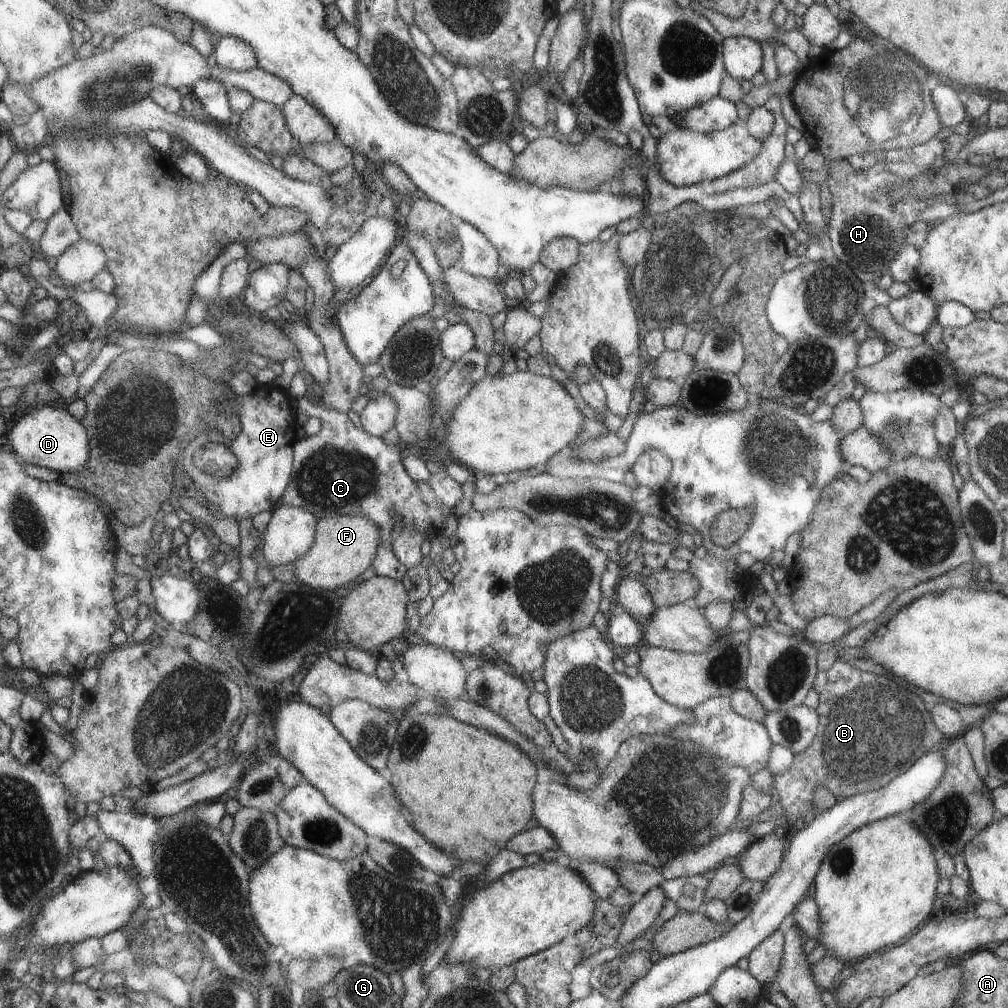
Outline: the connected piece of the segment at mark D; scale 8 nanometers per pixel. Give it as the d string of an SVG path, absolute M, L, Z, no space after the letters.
M63 403L45 405L17 417L15 422L11 423L6 438L22 463L51 468L61 475L81 472L92 452L88 429L82 421L76 420L67 412Z

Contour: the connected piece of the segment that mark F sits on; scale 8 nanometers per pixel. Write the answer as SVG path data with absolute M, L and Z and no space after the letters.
M339 514L319 519L317 536L311 550L294 562L295 582L306 584L314 589L334 591L346 587L369 566L373 566L377 550L381 546L381 528L367 516Z

